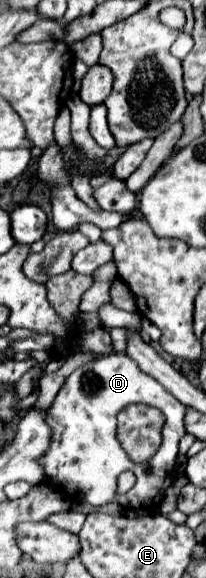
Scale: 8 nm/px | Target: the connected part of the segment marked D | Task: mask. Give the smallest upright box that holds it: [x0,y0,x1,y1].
[38,353,186,509]

